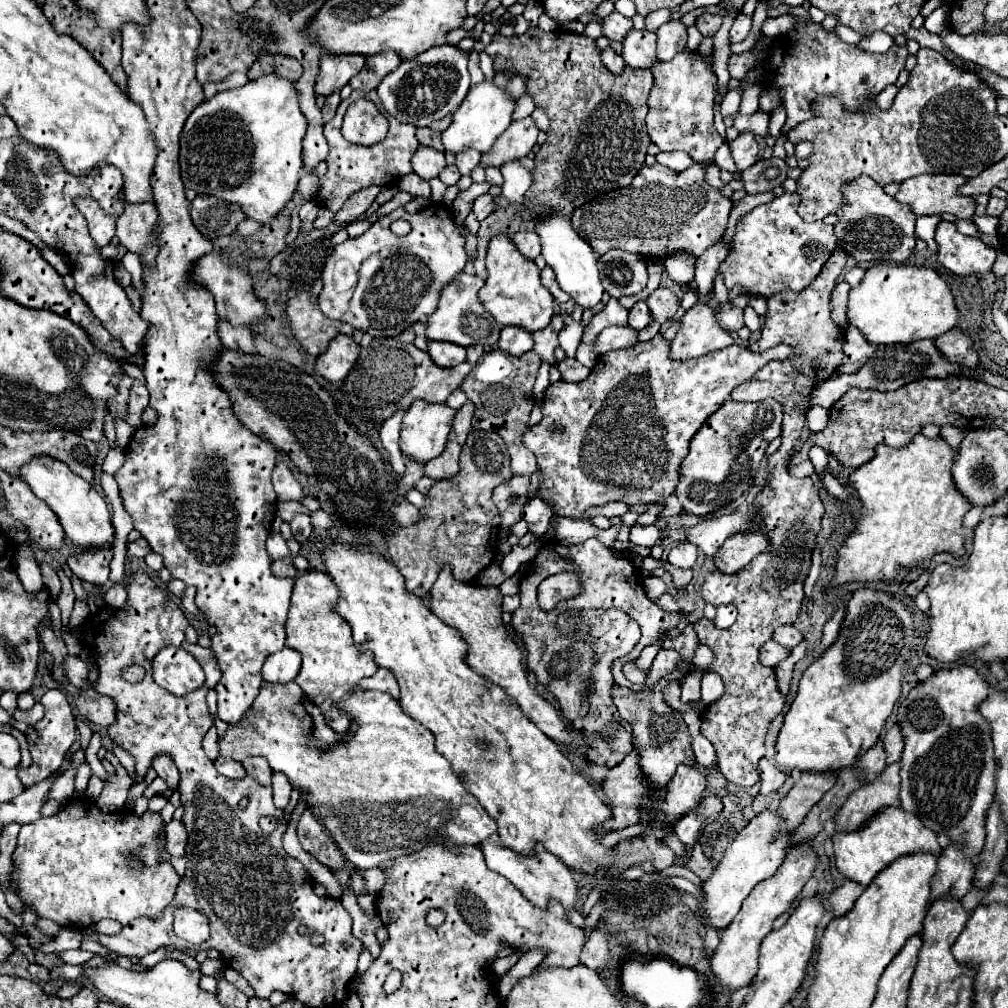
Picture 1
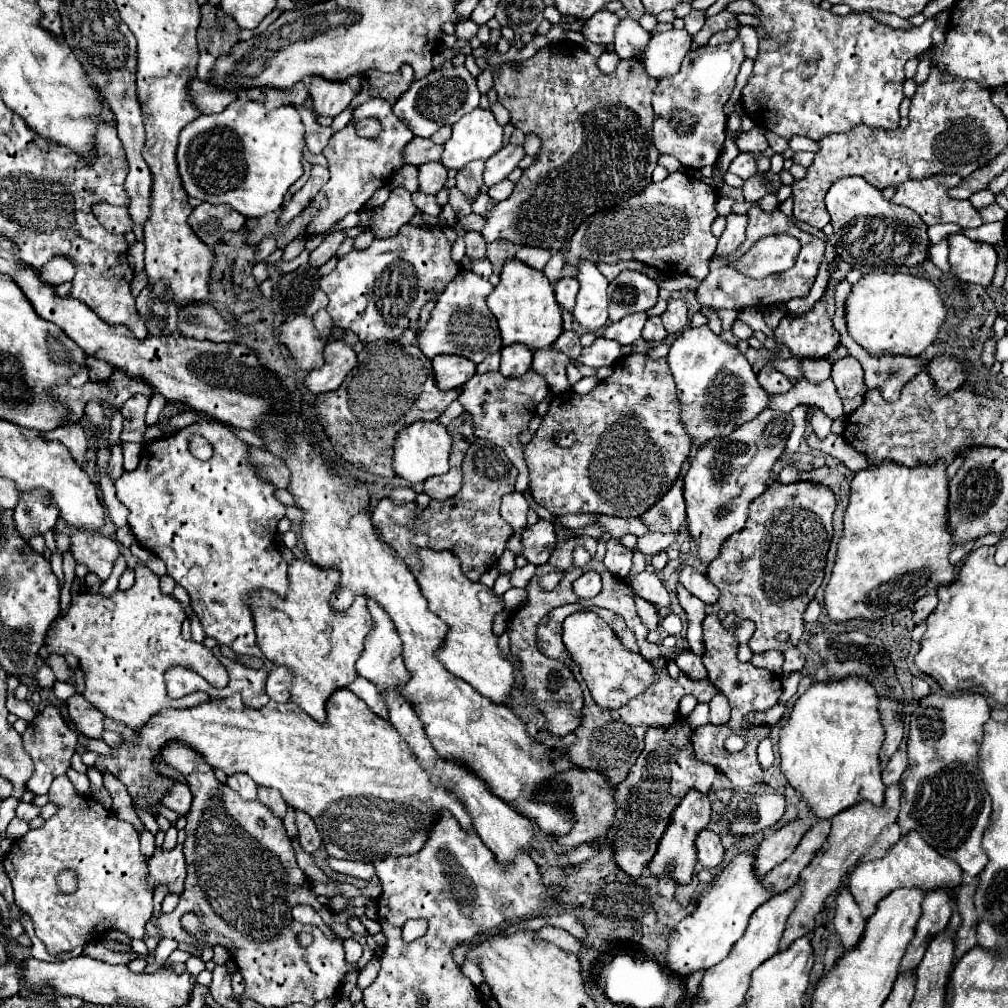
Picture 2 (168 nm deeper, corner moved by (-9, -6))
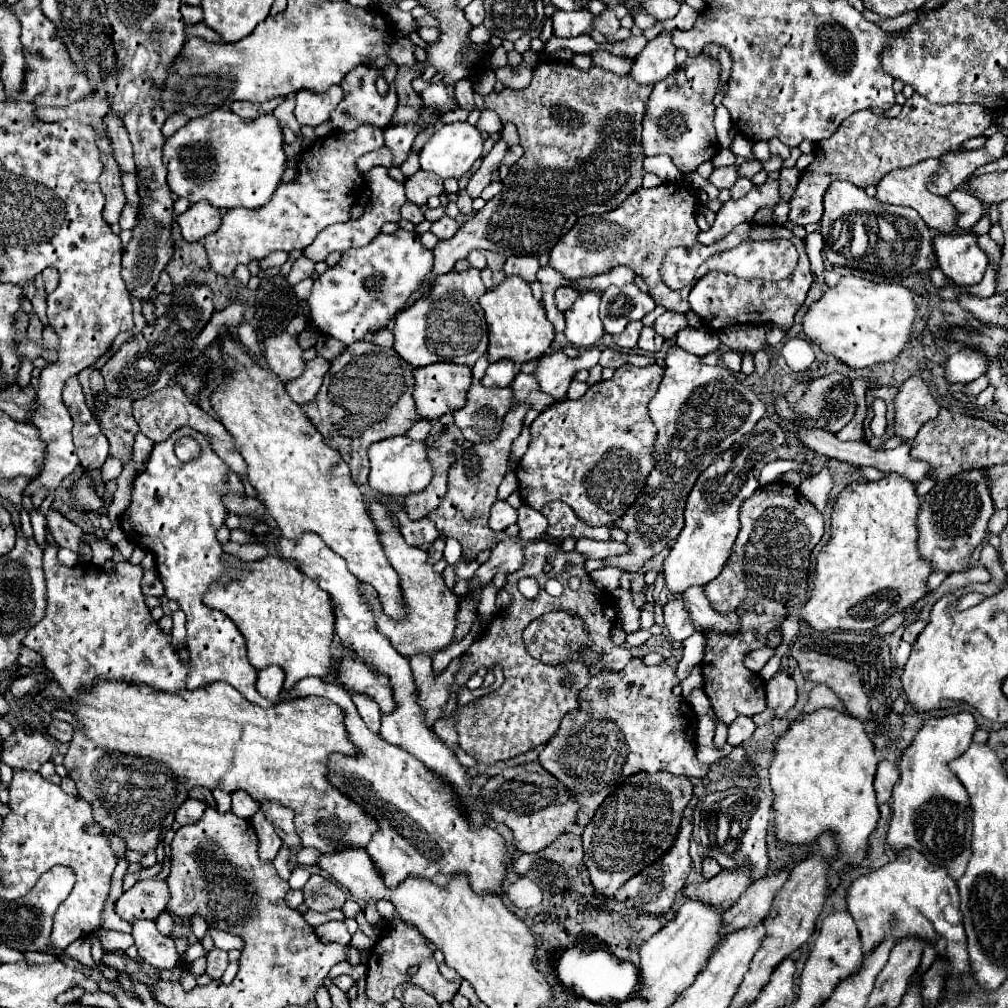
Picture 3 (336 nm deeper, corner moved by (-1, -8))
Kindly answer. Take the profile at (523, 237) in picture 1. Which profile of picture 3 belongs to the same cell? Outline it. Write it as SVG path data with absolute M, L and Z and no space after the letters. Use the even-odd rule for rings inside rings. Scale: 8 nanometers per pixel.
M519 255L519 257L509 257L505 267L505 275L521 275L525 281L533 283L537 281L537 271L539 271L539 259L533 255Z

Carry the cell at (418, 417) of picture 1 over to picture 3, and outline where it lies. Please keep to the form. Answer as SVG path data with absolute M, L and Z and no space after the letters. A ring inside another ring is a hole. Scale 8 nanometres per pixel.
M407 435L391 437L385 441L377 441L369 447L369 461L371 461L371 473L369 473L369 485L383 493L393 497L405 497L409 493L417 493L429 485L433 479L433 467L429 461L429 447L425 441L415 441Z

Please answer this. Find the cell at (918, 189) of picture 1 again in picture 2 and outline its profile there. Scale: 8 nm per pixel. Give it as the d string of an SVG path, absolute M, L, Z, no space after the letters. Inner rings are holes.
M933 175L933 177L927 177L927 179L913 179L913 181L905 181L901 185L895 187L895 195L891 197L893 203L897 205L905 205L905 207L911 207L913 211L917 211L921 215L921 219L927 223L927 225L937 225L937 223L957 223L961 227L979 227L983 221L981 221L981 215L977 213L977 209L973 209L971 201L965 199L965 201L957 201L953 197L949 197L949 189L959 185L961 177L957 175Z

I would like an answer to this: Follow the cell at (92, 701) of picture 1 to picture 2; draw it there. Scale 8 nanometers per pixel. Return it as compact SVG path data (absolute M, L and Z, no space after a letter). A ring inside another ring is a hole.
M73 695L67 699L67 709L69 709L69 719L77 727L79 733L83 733L89 739L101 737L103 725L101 719L103 715L83 697L83 695Z

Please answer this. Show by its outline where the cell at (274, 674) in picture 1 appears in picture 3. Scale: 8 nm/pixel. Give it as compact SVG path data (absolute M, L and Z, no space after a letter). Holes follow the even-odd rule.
M267 667L265 671L259 671L257 677L257 691L269 699L269 701L277 701L283 689L283 671L281 667Z

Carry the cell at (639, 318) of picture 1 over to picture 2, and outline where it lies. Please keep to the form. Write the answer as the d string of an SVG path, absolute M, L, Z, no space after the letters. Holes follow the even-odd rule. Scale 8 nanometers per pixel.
M649 317L647 319L647 323L645 323L645 327L643 327L643 339L645 341L663 341L665 337L667 337L669 333L665 331L665 327L663 327L663 323L661 323L661 319L659 317Z

